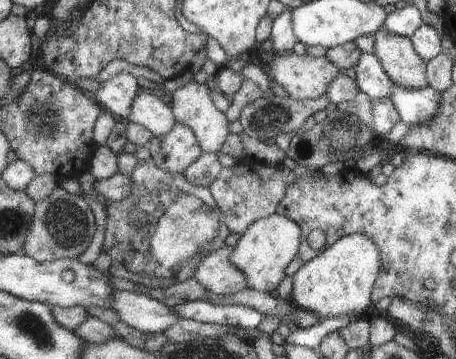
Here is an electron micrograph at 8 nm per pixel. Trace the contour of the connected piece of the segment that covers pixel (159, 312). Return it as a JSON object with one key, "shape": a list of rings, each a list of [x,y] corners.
{"shape":[[[113,290],[109,308],[112,308],[117,313],[120,317],[120,322],[139,330],[143,334],[162,334],[179,319],[179,316],[165,304],[150,298],[147,294],[132,291]]]}

